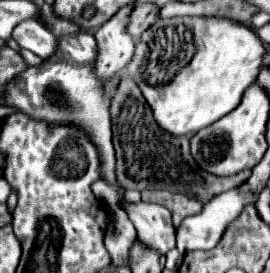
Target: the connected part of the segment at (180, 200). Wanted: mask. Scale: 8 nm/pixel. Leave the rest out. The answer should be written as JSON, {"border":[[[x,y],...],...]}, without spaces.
{"border":[[[142,191],[142,201],[150,201],[150,203],[160,203],[164,207],[170,209],[172,213],[172,225],[178,227],[180,221],[186,215],[196,215],[202,209],[202,203],[182,195],[182,193],[170,193],[170,191]]]}

